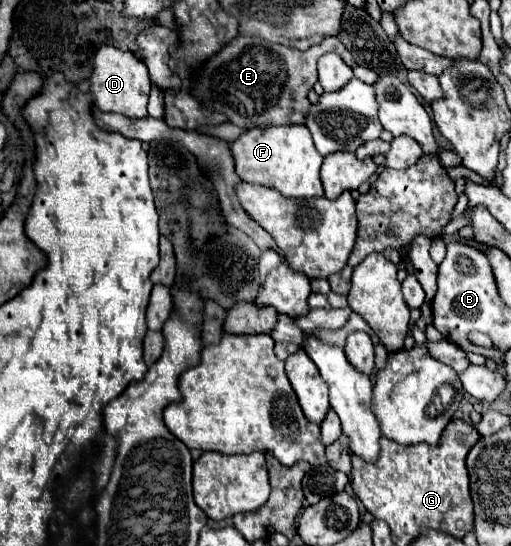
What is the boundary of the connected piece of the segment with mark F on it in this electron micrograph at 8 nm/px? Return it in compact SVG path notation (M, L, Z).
M306 126L252 128L232 144L232 156L236 160L236 174L244 182L276 188L286 198L316 198L324 194L320 182L320 166L324 158L314 148L312 134Z

